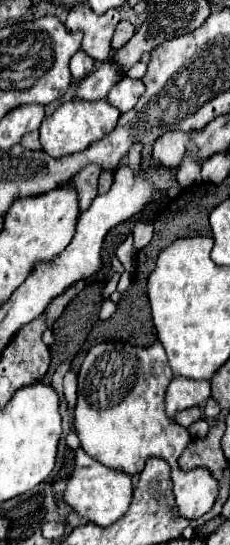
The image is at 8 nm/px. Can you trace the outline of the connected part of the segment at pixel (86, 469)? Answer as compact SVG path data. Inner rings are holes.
M82 448L76 450L76 468L64 490L64 500L72 506L72 510L76 510L80 516L88 518L98 526L110 526L128 512L132 496L134 496L134 486L130 474L98 464Z

